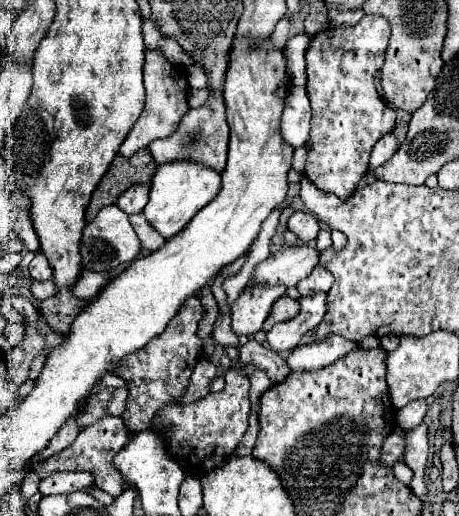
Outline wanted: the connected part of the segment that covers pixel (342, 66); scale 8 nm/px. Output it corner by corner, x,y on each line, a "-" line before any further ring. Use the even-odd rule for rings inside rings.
364,16
354,26
336,26
324,32
318,32
308,50
306,50
306,70
308,70
308,98
312,104
312,120
310,120
310,138
308,160
306,160
306,176
312,184
316,184
324,192
336,194
340,200
350,198
354,194
358,182
368,172
368,158
372,146
388,132
392,132
396,124
396,110
390,108
378,94
374,74
382,68
384,52
390,40
390,24
384,22
382,16

